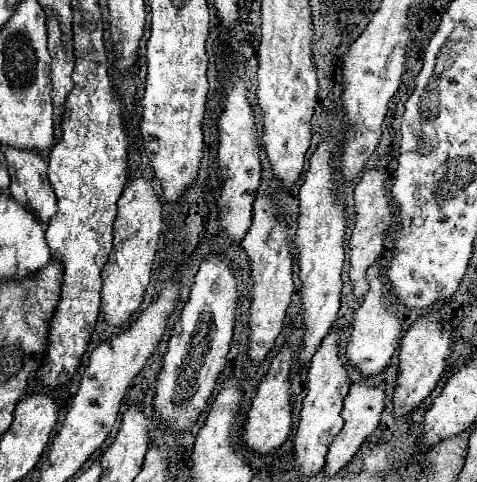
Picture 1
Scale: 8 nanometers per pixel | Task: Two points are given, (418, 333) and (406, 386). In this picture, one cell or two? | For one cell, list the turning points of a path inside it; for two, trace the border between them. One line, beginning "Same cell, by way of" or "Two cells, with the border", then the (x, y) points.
Same cell, by way of (411, 381)

